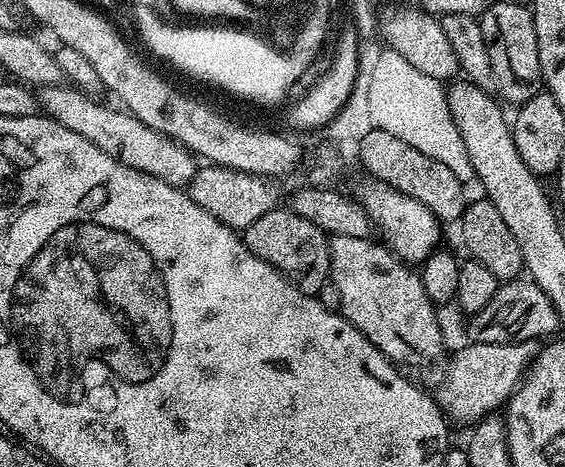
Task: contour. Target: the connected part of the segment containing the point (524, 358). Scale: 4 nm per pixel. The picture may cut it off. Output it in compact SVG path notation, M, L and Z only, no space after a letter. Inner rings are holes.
M470 341L449 363L441 387L435 390L435 401L450 423L472 424L491 413L500 411L517 390L529 369L539 346L536 341L515 341L501 344Z

